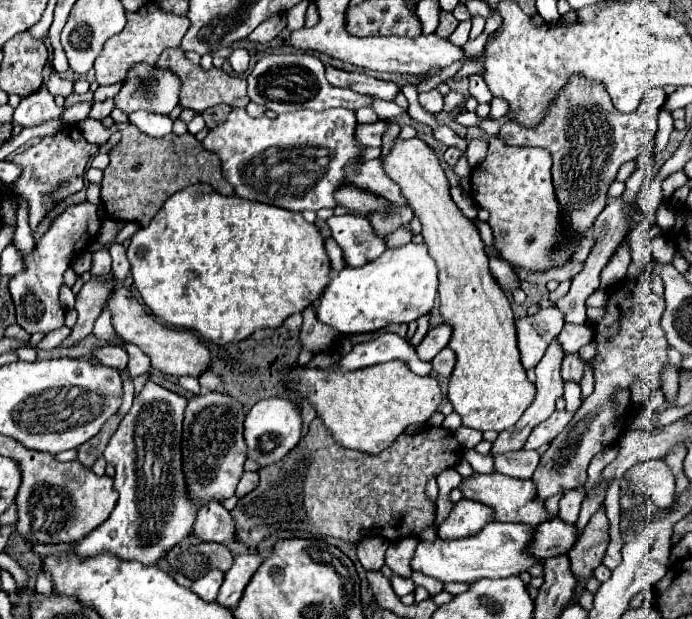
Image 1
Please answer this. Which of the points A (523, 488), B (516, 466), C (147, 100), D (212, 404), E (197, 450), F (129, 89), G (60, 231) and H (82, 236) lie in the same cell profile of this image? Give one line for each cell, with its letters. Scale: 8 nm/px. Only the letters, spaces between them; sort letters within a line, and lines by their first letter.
A
B
C F
D E
G H

